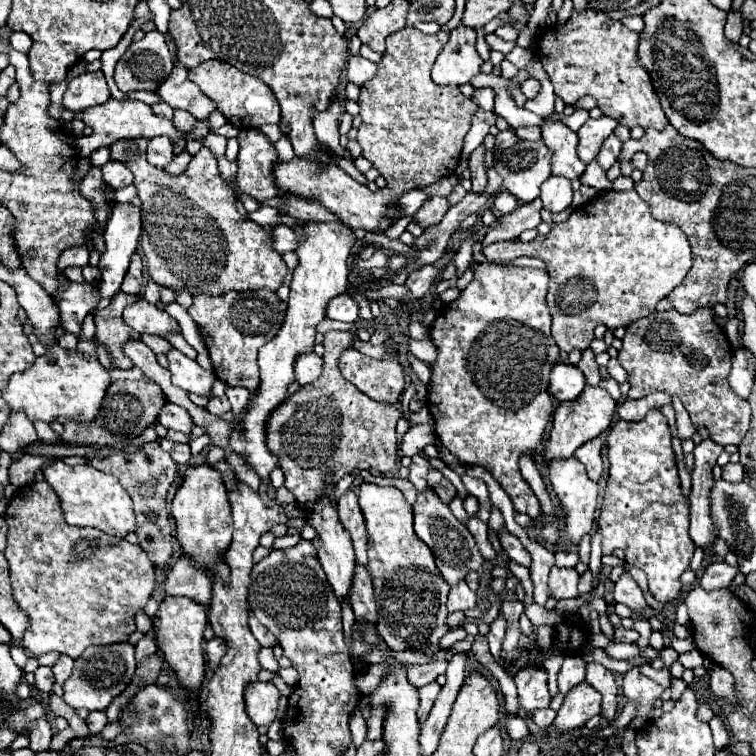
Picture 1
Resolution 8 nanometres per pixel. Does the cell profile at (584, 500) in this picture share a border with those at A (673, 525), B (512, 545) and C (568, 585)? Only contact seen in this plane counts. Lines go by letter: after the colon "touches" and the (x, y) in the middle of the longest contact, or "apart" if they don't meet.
A: touches (597, 514)
B: apart
C: apart

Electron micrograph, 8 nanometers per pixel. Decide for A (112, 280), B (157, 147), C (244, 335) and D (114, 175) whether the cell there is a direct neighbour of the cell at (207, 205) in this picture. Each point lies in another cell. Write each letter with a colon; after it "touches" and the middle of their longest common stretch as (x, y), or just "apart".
A: touches (140, 229)
B: touches (147, 159)
C: touches (234, 290)
D: touches (126, 166)

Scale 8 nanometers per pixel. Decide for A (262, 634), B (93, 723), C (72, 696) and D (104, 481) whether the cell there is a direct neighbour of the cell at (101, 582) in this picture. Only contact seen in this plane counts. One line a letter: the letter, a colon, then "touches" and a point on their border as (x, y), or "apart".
A: apart
B: apart
C: touches (99, 645)
D: touches (78, 525)

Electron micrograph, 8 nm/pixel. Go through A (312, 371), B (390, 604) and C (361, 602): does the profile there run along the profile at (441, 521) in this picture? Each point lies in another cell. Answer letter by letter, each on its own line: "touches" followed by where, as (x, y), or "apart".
A: apart
B: touches (429, 549)
C: apart

